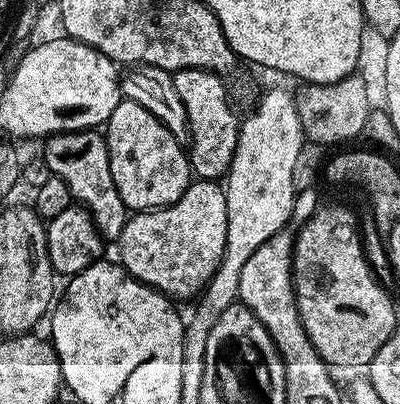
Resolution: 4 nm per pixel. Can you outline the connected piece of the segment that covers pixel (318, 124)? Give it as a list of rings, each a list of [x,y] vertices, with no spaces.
[[[356,73],[354,75],[347,75],[343,79],[336,79],[334,83],[304,83],[300,82],[298,84],[299,88],[294,88],[293,94],[295,96],[295,108],[297,109],[297,117],[301,117],[301,129],[303,130],[303,138],[308,144],[311,143],[343,143],[339,145],[347,145],[350,139],[355,139],[363,130],[367,127],[367,118],[373,115],[373,110],[371,109],[368,102],[368,95],[365,94],[365,82],[362,77]]]

